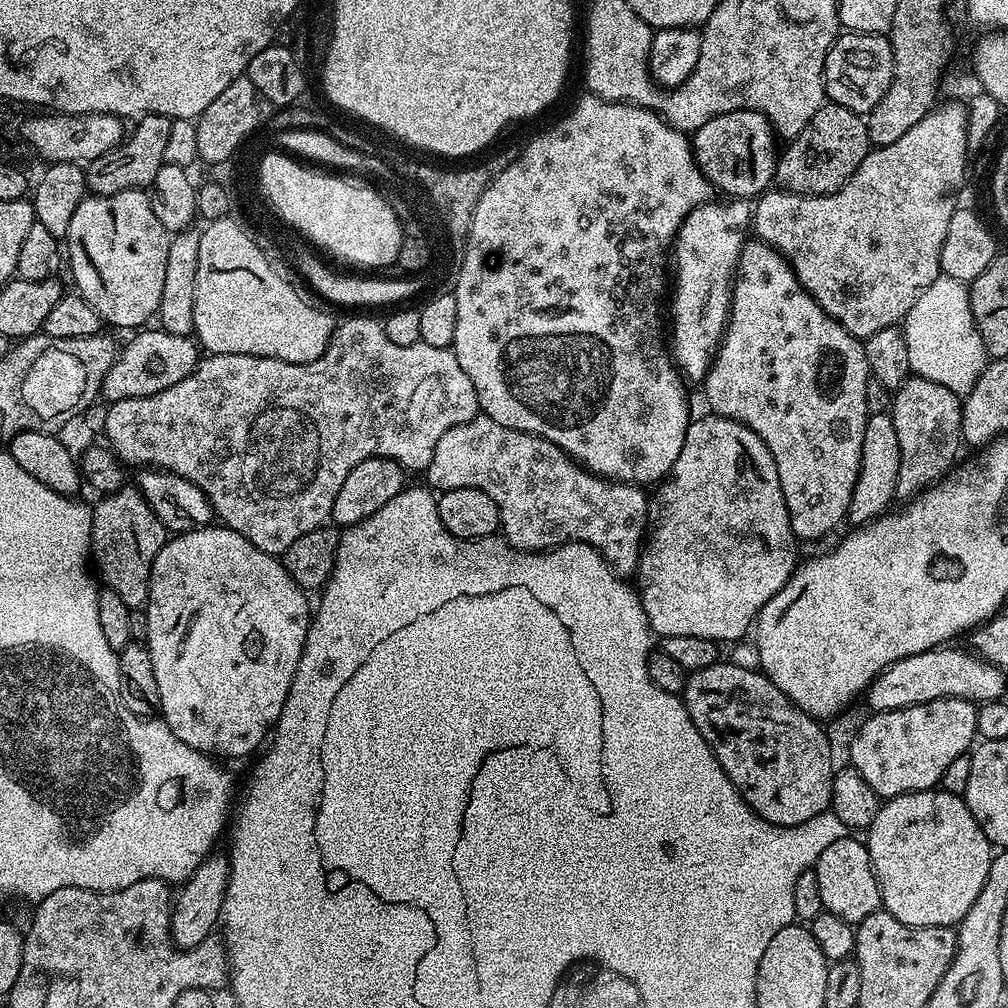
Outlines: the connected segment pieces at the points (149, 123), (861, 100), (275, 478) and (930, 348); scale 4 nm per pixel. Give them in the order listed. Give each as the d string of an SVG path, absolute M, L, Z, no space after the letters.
M147 115L135 121L136 129L125 135L124 143L91 161L86 168L86 184L95 195L109 196L131 188L147 189L154 182L154 174L164 165L166 141L172 125L170 116Z
M841 31L836 41L830 46L824 63L824 95L829 101L859 114L867 114L882 102L882 94L890 90L890 82L894 78L894 50L892 41L887 35L875 36L865 32Z
M356 316L353 320L348 320L344 325L337 327L332 333L332 341L328 344L328 349L323 352L314 362L309 364L291 364L290 362L282 362L274 358L266 358L265 356L251 356L250 354L222 354L217 352L215 354L208 354L201 359L197 364L196 369L193 370L186 378L182 378L182 382L178 382L174 386L170 386L166 390L156 393L154 396L124 396L113 403L109 403L108 413L106 414L106 426L103 435L108 438L106 441L107 447L116 454L117 457L125 465L129 464L144 464L140 466L151 466L156 470L163 470L166 472L173 472L182 478L186 478L198 486L206 494L206 498L212 503L213 513L218 517L219 523L226 528L233 528L238 534L242 534L242 538L246 538L254 546L258 546L258 550L269 552L274 557L279 557L289 546L294 542L298 542L298 538L302 538L302 534L310 534L310 530L321 527L331 517L332 507L334 506L334 498L338 494L338 490L342 490L342 482L346 482L346 474L350 474L350 470L354 470L354 466L358 466L358 462L368 460L371 456L384 456L387 460L394 460L401 468L407 470L409 473L420 472L423 473L428 467L430 458L434 454L434 446L438 442L438 438L442 438L442 434L446 434L446 430L450 430L459 424L465 424L473 420L480 412L480 403L476 397L474 390L474 382L470 382L470 378L466 378L466 370L462 370L462 366L458 362L455 352L447 348L435 348L423 342L415 344L414 346L394 346L394 342L390 342L390 338L386 338L384 333L384 325L378 319L367 320L364 316Z
M941 274L914 302L902 321L903 347L909 369L915 375L917 372L921 381L949 388L957 394L966 394L973 388L986 367L984 343L972 317L968 290L969 285L965 281Z

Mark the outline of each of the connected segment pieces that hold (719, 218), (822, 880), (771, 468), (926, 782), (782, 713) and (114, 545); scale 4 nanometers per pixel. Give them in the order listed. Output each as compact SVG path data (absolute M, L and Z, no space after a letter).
M732 198L727 202L728 204L715 204L715 202L709 202L701 204L700 207L695 208L686 219L682 222L682 226L676 232L676 238L674 241L674 268L676 264L676 285L671 285L670 288L670 300L672 296L672 328L670 324L670 351L673 360L676 362L677 368L680 369L681 376L685 381L696 382L703 381L707 376L709 368L712 367L712 361L716 354L716 349L720 347L720 341L724 339L724 333L728 327L728 318L732 311L732 281L734 279L734 273L736 271L736 259L740 257L740 252L743 250L746 243L746 237L744 237L744 231L749 231L750 221L754 211L753 205L744 198Z
M852 834L830 842L830 846L826 846L826 850L822 850L822 854L816 859L814 871L818 878L818 894L822 894L824 911L838 914L838 918L853 926L862 923L870 914L881 911L880 887L872 868L868 845L856 841Z
M707 415L701 420L693 419L689 423L686 438L682 442L682 454L678 454L678 462L674 462L674 466L667 476L655 485L656 493L651 493L648 501L648 523L638 565L638 577L640 576L638 595L648 619L649 629L655 635L657 632L657 637L660 638L686 634L694 638L706 638L717 642L738 639L747 628L749 631L753 627L761 606L787 582L798 564L798 559L796 560L798 541L792 532L790 514L786 510L786 502L780 489L778 466L774 466L774 458L770 454L766 442L762 442L762 438L758 438L758 434L754 434L754 430L750 430L742 422L725 416Z
M957 699L935 700L869 715L869 720L857 730L852 740L851 767L870 782L881 798L935 789L946 766L954 758L965 755L974 744L973 713L956 712L959 708L962 704Z
M711 664L685 679L682 699L689 721L698 734L702 734L712 757L740 791L740 797L766 822L789 828L814 818L819 812L829 811L834 771L832 748L828 745L827 734L820 729L821 721L805 709L797 708L786 693L772 685L763 671L755 671L740 664Z
M125 486L116 492L101 495L99 499L100 501L92 508L92 550L90 556L94 561L95 571L98 576L98 571L100 571L99 579L102 581L103 587L114 590L114 594L118 594L118 598L122 598L122 602L126 602L129 610L143 609L148 602L154 558L158 558L162 546L170 539L170 533L158 518L158 514L154 514L154 510L146 502L140 489L135 486Z

